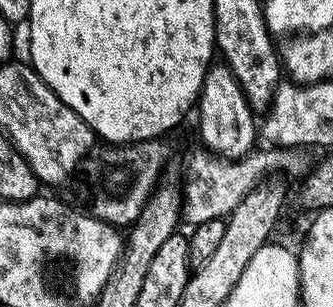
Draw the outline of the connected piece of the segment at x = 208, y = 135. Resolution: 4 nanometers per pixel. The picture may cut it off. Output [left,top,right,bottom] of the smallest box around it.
[198,61,258,161]

